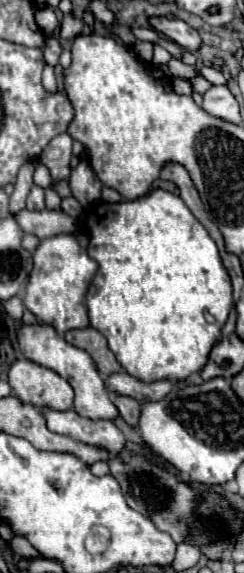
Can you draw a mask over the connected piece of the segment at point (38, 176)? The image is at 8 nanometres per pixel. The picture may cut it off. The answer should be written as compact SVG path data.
M38 164L38 166L36 166L34 182L36 182L38 186L42 186L42 188L48 188L48 186L52 184L52 178L50 178L50 172L48 172L48 168L46 168L46 166L42 166L42 164Z

